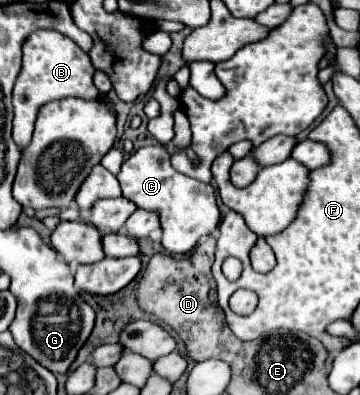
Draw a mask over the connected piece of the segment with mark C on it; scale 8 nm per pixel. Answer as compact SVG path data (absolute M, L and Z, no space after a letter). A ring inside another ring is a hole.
M165 145L155 147L141 147L135 151L121 167L117 175L123 197L137 203L141 209L151 209L161 213L161 227L163 227L163 247L169 253L187 253L191 251L199 237L209 235L221 223L221 211L217 205L215 189L207 183L199 183L197 179L185 177L183 173L175 171L169 161L169 153Z

